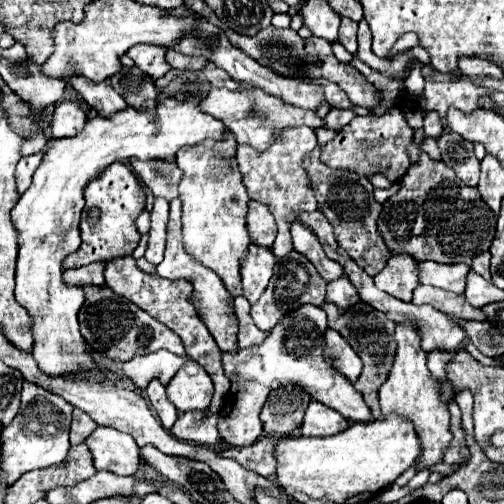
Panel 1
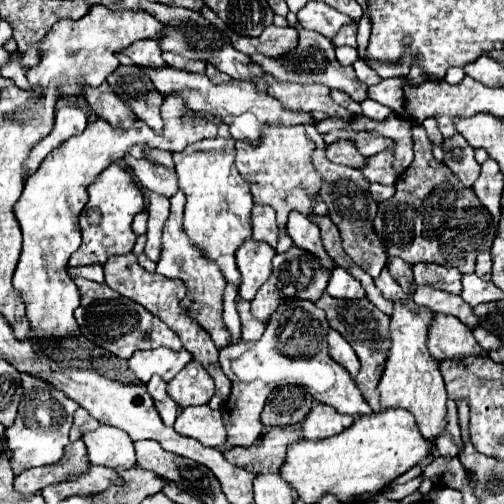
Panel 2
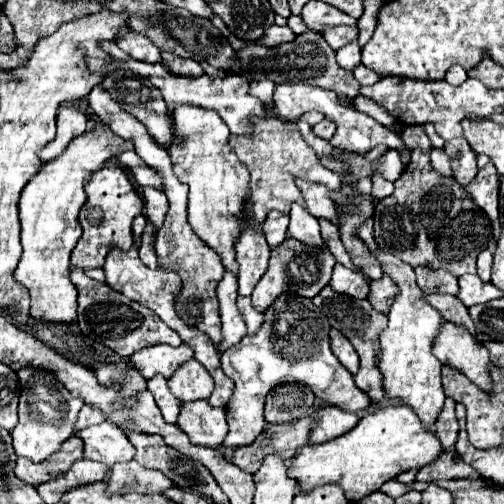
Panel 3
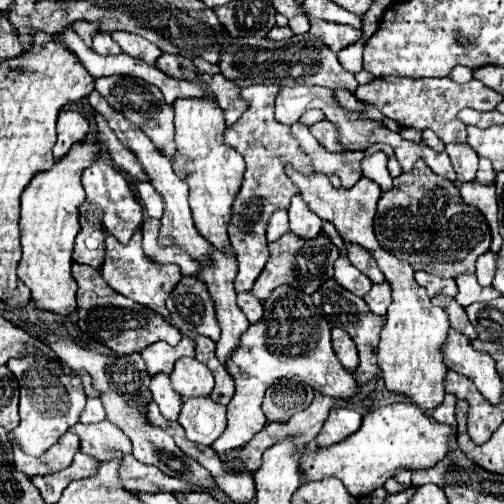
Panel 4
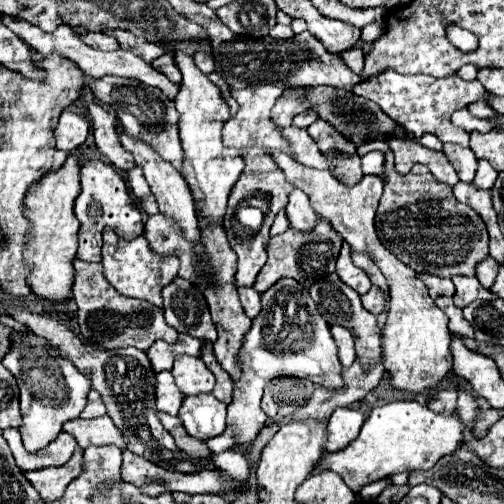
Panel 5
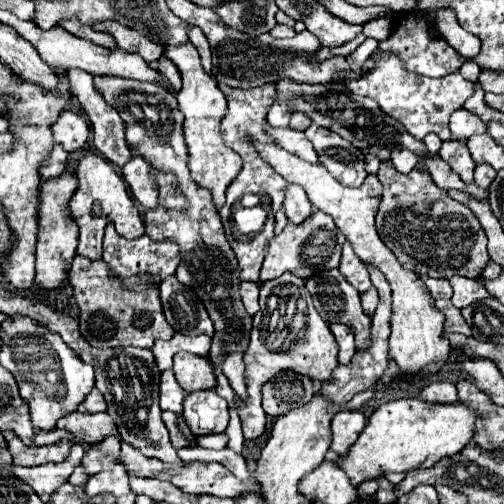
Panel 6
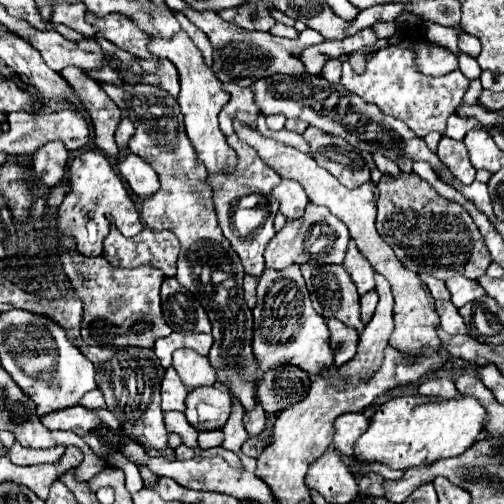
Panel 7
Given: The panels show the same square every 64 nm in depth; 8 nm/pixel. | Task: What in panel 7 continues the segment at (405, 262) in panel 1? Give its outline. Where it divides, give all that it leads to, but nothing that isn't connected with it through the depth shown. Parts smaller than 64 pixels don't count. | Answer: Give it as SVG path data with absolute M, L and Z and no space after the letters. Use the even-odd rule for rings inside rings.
M376 290L366 292L366 294L360 298L360 302L362 302L362 320L368 324L368 320L372 318L372 314L374 314L374 310L376 310L376 304L378 304L378 294L376 294Z

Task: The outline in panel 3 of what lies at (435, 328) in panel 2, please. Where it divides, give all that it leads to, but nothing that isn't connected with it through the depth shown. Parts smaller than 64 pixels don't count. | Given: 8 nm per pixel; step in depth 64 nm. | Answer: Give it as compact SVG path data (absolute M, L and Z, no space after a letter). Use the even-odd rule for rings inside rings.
M444 320L434 338L432 352L442 364L464 372L478 388L492 390L492 380L488 376L490 354L464 326Z

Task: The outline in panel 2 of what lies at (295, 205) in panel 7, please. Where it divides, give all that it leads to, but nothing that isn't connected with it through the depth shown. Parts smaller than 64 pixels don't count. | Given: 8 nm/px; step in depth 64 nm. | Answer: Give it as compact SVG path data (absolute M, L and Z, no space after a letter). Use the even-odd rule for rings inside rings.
M292 212L290 214L288 234L290 234L294 246L298 246L298 248L310 252L312 256L316 256L318 264L324 270L332 272L336 268L332 258L326 256L326 250L324 250L322 240L320 240L320 230L316 228L316 224L312 224L312 220L308 220L306 214L300 214L300 212Z

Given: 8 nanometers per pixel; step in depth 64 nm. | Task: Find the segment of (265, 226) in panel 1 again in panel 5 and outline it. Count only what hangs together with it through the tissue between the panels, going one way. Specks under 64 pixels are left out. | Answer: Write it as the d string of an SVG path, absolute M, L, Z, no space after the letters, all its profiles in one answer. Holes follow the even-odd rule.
M280 210L280 212L276 214L276 218L274 218L274 224L272 224L272 228L270 228L270 236L282 234L286 228L290 228L290 224L288 224L286 212L284 212L284 210Z

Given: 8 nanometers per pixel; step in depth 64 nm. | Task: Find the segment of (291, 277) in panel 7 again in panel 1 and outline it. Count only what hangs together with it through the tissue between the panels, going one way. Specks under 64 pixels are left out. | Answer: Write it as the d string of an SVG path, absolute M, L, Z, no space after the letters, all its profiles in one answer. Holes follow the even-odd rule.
M306 304L296 312L290 312L280 322L280 328L276 328L276 332L270 332L260 346L238 350L236 354L222 354L226 376L232 382L232 388L224 400L224 408L218 414L218 432L224 442L228 442L230 446L254 444L262 436L260 412L270 390L286 384L304 388L312 396L312 400L336 410L338 414L348 418L348 422L368 424L372 420L370 408L366 406L360 392L356 392L354 386L348 384L348 380L344 380L344 376L340 376L330 364L324 364L322 344L326 328L326 312L322 308Z

